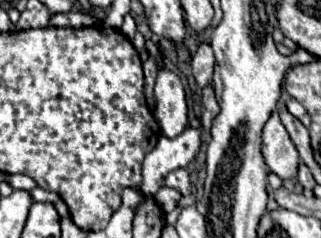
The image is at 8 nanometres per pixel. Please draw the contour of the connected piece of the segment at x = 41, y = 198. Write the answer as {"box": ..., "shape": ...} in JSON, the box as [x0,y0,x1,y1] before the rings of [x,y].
{"box":[30,187,60,203],"shape":[[[36,187],[30,191],[33,202],[50,202],[54,203],[60,196],[57,193],[46,191],[40,187]]]}

